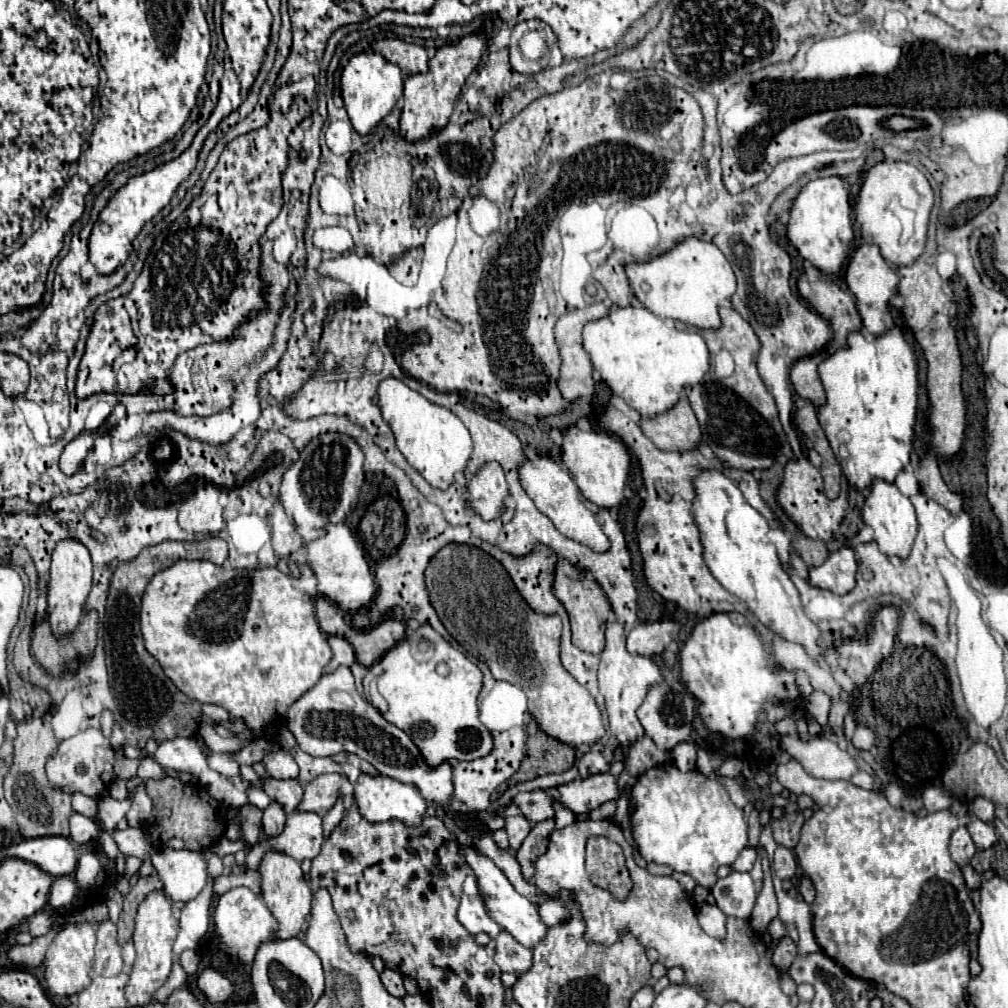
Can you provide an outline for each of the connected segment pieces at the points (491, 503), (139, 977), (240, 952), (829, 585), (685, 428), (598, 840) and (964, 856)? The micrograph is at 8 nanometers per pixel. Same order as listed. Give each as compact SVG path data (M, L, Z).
M499 463L483 465L469 481L469 491L471 491L471 507L485 521L499 517L505 509L503 499L509 495L503 467Z
M153 891L145 897L145 901L139 905L137 919L135 919L135 933L133 933L133 943L137 949L137 959L131 967L129 981L125 985L125 997L131 1005L149 1005L153 1003L153 993L167 981L171 973L171 963L173 963L173 943L179 933L179 921L171 913L171 901L159 893Z
M235 887L219 897L217 909L213 913L213 923L215 923L215 933L219 937L219 949L227 953L233 961L243 963L243 965L253 963L255 953L261 943L277 941L275 933L279 927L277 927L275 917L271 915L263 899L247 887Z
M841 547L833 551L823 565L809 571L809 581L819 589L845 595L855 587L857 567L859 561L855 557L855 551L851 547Z
M687 397L657 417L641 419L641 429L663 451L687 451L701 445L699 423Z
M591 837L587 841L587 873L595 885L611 891L619 899L631 891L623 849L607 837Z
M961 825L953 835L951 835L951 843L949 843L949 851L951 851L951 857L953 861L963 867L963 865L969 865L973 853L975 853L975 845L973 845L973 839L967 831L965 825Z

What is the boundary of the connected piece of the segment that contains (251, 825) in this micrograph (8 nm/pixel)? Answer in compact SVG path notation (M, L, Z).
M253 805L241 807L241 821L243 821L243 839L247 845L257 845L261 841L261 811Z

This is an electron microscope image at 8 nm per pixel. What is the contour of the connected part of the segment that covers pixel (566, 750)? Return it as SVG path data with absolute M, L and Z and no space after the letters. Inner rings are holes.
M531 719L527 723L527 753L523 757L523 765L519 773L511 777L513 783L529 781L545 773L563 773L575 763L575 749L571 745L563 745L553 737L547 737L537 723Z

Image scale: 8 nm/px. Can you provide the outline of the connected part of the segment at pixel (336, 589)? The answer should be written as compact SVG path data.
M327 525L327 535L305 543L297 553L289 557L289 567L297 575L299 567L307 565L317 575L317 589L323 597L337 603L343 611L361 611L367 609L373 603L373 597L377 593L375 577L371 575L369 561L365 557L365 551L361 543L355 539L355 535L349 531L347 525Z

